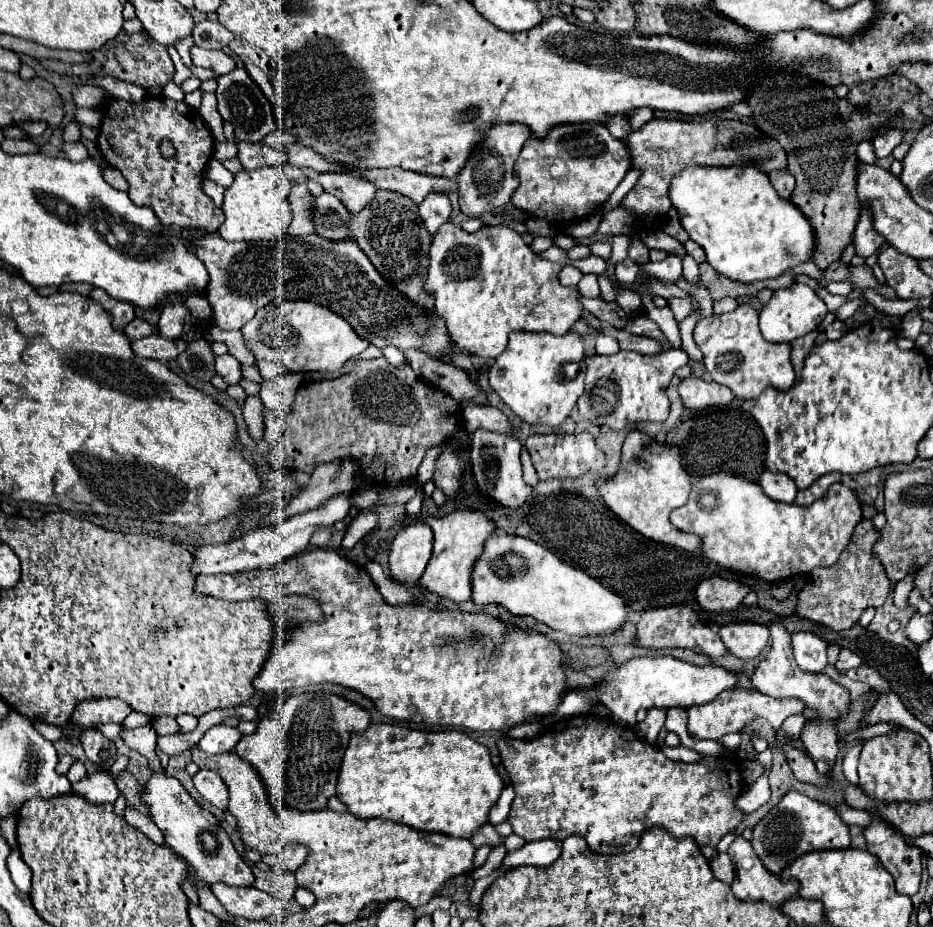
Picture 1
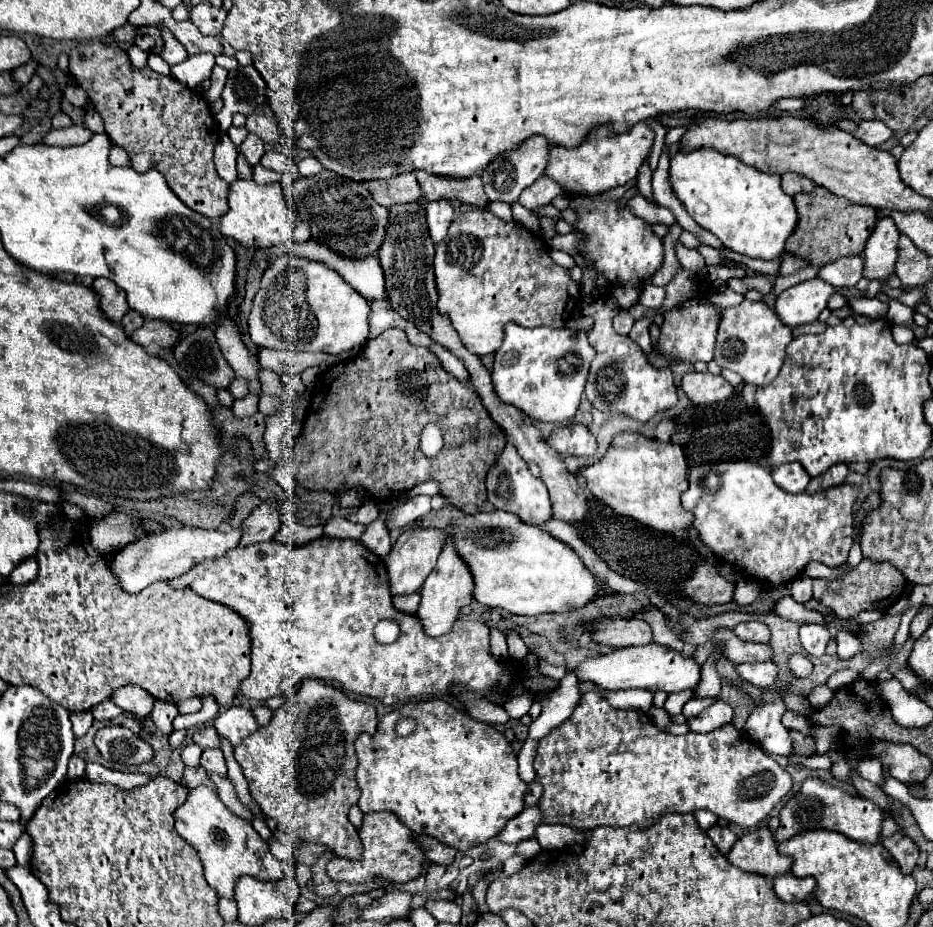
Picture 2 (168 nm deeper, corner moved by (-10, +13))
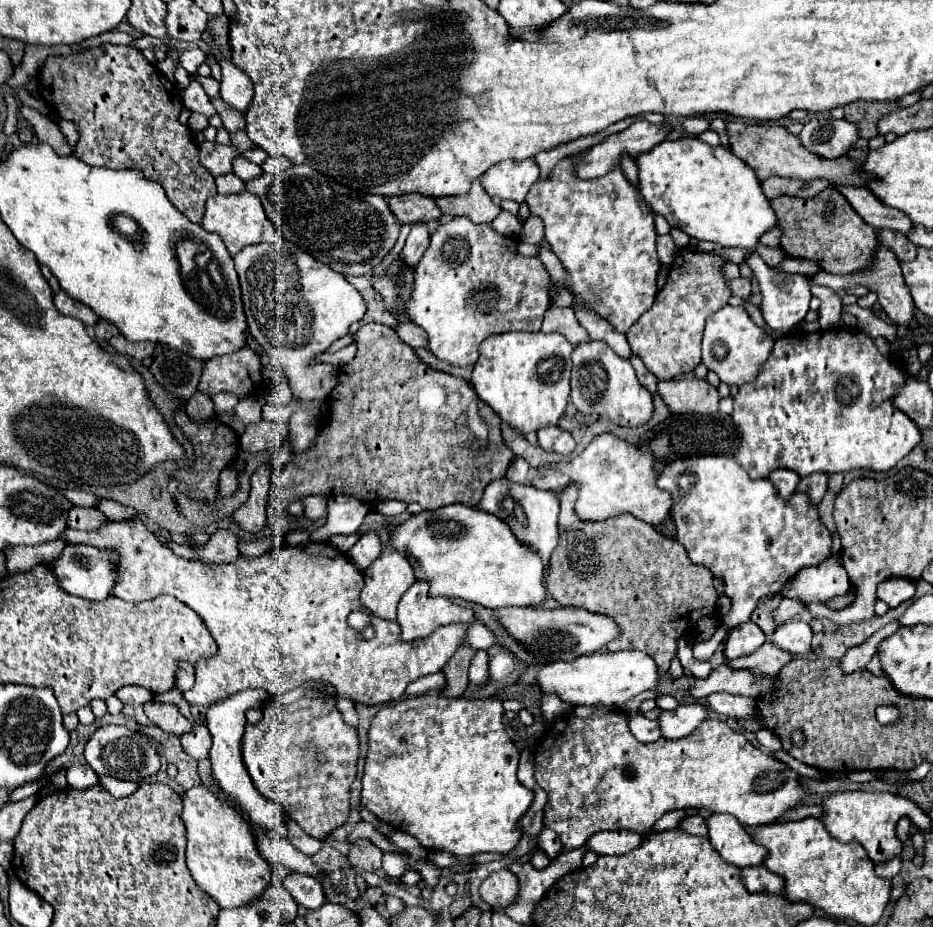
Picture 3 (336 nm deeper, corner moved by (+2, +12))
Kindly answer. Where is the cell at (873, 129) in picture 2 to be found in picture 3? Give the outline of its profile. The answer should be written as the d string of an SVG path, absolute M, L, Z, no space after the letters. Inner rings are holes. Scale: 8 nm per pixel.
M812 115L798 133L798 139L808 151L814 151L814 155L834 159L842 157L858 141L858 129L846 119Z

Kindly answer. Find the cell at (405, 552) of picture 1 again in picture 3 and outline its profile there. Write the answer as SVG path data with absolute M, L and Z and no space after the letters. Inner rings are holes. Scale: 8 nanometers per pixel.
M384 547L382 555L364 571L366 585L360 593L360 603L372 615L394 621L396 605L414 581L410 561L392 547Z

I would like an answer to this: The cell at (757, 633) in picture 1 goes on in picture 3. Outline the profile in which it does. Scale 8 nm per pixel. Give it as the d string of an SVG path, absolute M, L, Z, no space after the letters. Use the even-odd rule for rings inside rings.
M746 621L746 623L730 629L724 653L728 659L738 659L742 655L754 653L758 647L762 647L764 641L766 641L764 631L756 623Z

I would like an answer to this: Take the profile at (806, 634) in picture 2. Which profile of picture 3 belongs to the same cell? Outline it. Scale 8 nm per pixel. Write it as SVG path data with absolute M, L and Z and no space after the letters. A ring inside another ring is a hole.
M788 621L780 625L770 639L782 651L788 651L792 655L806 655L810 651L812 629L804 621Z

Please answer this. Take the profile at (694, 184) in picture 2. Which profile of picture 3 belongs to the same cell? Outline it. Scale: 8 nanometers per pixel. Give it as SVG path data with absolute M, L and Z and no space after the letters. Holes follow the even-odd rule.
M680 137L674 141L666 139L652 151L642 153L636 159L636 165L638 165L640 193L646 199L646 203L652 207L652 211L666 217L666 221L672 227L682 229L686 235L698 241L712 241L722 247L742 247L754 251L760 235L776 225L776 215L754 171L722 145L710 147L698 137Z

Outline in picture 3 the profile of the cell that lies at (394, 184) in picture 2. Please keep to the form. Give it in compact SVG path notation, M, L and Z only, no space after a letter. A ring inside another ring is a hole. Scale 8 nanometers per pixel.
M416 193L404 197L390 197L388 203L400 223L418 223L418 221L428 223L444 215L434 199Z

